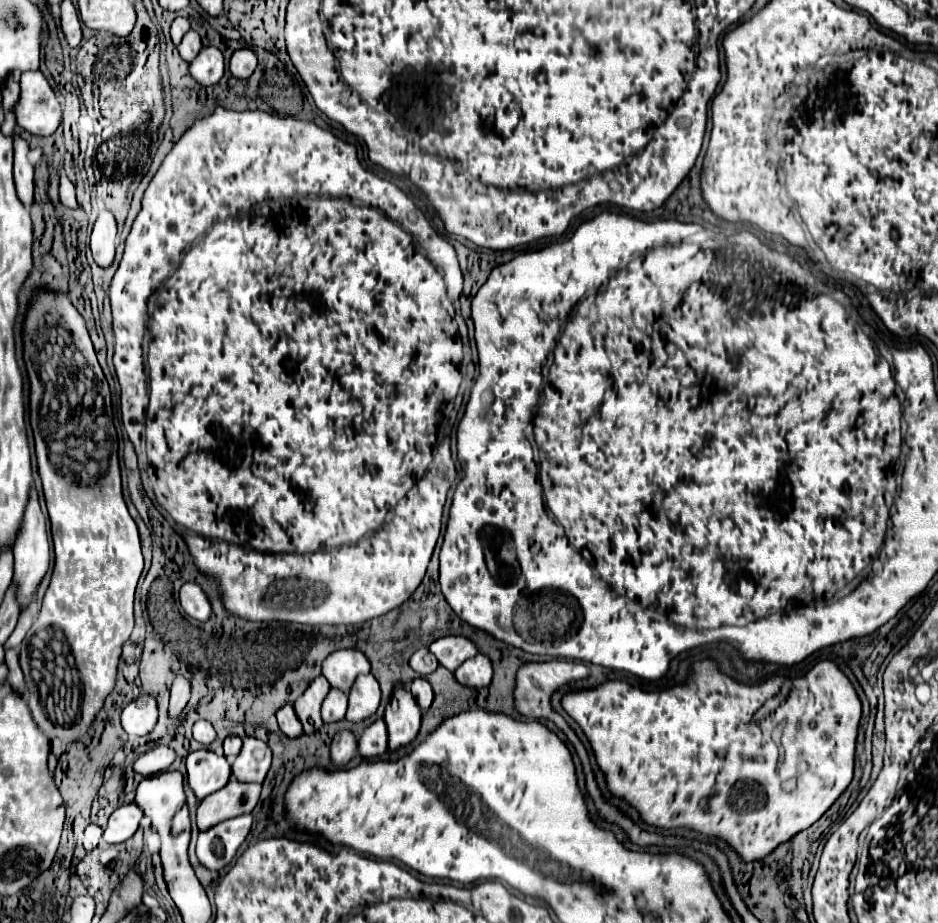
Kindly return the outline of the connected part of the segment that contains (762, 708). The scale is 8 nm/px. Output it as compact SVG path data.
M700 661L694 665L694 675L688 679L686 685L678 685L672 689L643 690L624 683L622 680L608 680L606 685L590 689L590 691L578 691L578 693L568 693L562 697L562 705L566 713L578 721L582 731L586 733L596 761L600 769L606 773L608 787L614 795L624 797L632 807L638 809L640 817L654 827L690 827L700 833L708 835L718 835L724 837L740 855L744 861L756 861L766 857L772 849L776 849L780 843L788 841L794 837L798 831L810 827L814 821L818 821L824 811L840 797L840 793L848 787L852 781L852 769L854 769L854 745L856 745L856 735L858 735L858 721L862 713L862 705L858 701L858 695L846 675L832 663L832 661L820 661L810 669L800 679L792 681L792 687L788 695L784 695L784 689L780 685L781 678L775 676L765 682L756 685L741 684L727 675L722 675L714 671L716 665L712 661Z

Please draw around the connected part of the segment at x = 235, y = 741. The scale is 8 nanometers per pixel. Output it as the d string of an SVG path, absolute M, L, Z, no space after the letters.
M226 737L224 739L224 753L228 759L236 757L242 748L242 739L240 737Z

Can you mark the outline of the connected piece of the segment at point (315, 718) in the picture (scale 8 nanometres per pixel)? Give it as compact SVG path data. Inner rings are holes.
M318 675L308 685L308 689L296 699L294 709L296 709L296 715L302 723L302 727L304 727L304 733L314 733L322 725L320 705L324 701L324 697L328 695L328 691L330 691L330 683L322 675Z

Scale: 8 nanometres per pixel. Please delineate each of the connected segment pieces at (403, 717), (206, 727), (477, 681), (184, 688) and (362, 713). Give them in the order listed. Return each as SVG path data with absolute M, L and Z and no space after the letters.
M396 685L392 701L388 703L384 713L384 721L388 727L388 747L398 749L414 741L420 729L420 717L422 711L414 695L404 685Z
M198 721L194 725L194 739L200 743L212 743L216 739L216 731L210 721Z
M478 653L472 659L468 659L466 663L462 663L456 671L454 671L458 683L466 685L466 687L486 687L492 681L492 661Z
M176 675L170 691L170 715L180 715L180 711L186 707L190 699L190 691L192 691L190 679L186 679L184 675Z
M358 675L352 691L348 693L348 713L346 719L348 721L362 721L370 715L376 713L380 703L380 687L378 681L374 679L374 675Z

